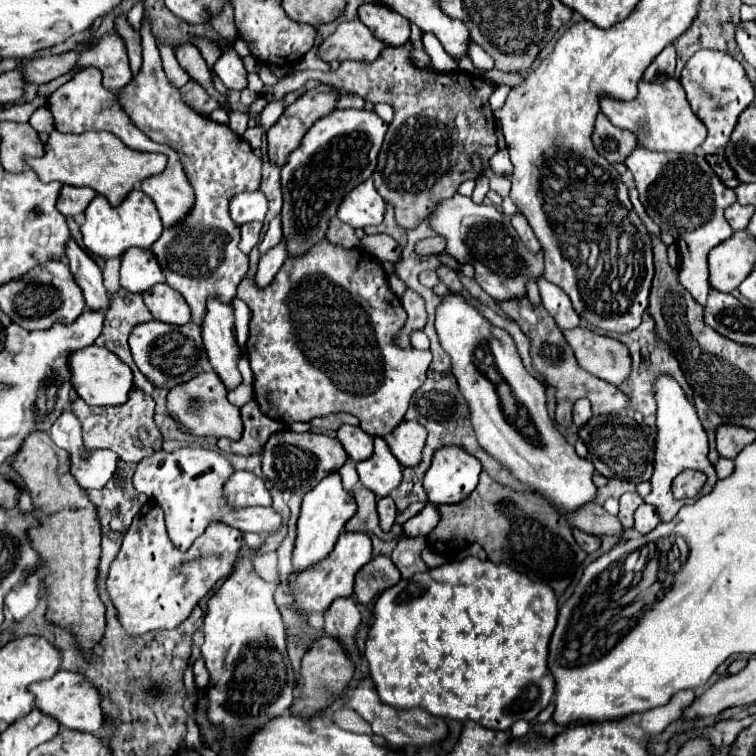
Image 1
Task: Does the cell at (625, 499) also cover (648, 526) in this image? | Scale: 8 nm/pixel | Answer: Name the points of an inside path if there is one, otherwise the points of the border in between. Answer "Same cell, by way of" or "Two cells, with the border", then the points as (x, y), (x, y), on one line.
Two cells, with the border (634, 527), (634, 512), (642, 504), (645, 503)

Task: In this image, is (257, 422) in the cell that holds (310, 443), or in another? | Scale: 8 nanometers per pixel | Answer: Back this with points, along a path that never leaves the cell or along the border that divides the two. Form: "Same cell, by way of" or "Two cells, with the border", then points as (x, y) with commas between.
Two cells, with the border (261, 455), (264, 446), (266, 445), (266, 442), (268, 442), (268, 440), (272, 437), (272, 434), (283, 432), (285, 429), (287, 429)

